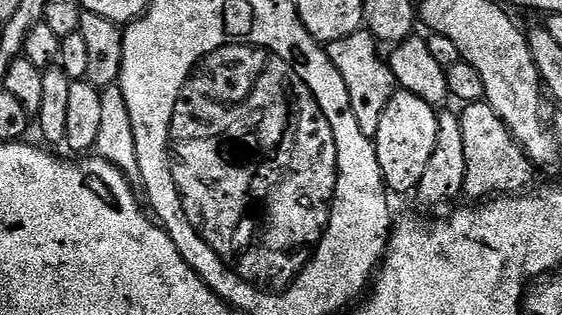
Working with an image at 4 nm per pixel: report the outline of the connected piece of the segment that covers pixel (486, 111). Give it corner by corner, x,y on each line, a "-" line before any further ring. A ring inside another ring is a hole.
488,102
461,106
460,131
464,131
464,193
467,198
493,199
499,195
518,195
531,188
530,180
536,176
536,170

